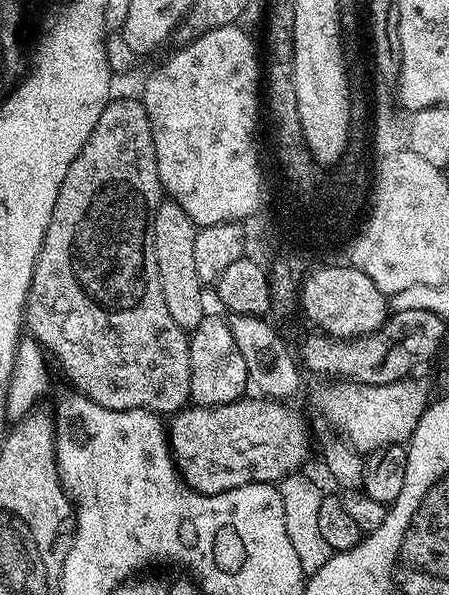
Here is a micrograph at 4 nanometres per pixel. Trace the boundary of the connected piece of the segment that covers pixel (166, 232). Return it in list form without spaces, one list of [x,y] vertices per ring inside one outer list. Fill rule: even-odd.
[[[171,199],[163,200],[156,208],[152,218],[152,237],[155,243],[155,261],[158,267],[159,287],[162,291],[163,302],[169,308],[174,323],[180,329],[191,331],[206,315],[204,309],[204,293],[202,278],[198,275],[196,252],[197,226],[182,211],[182,207]]]

